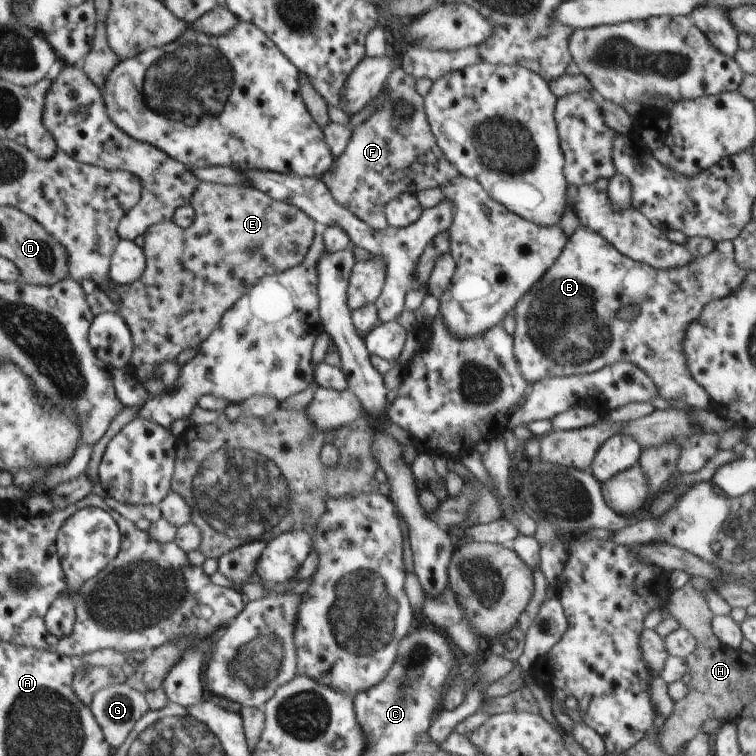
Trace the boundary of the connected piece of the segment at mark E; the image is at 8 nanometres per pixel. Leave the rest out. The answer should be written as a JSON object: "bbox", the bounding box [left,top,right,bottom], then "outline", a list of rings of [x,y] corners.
{"bbox":[99,182,316,383],"outline":[[[200,182],[192,194],[190,206],[195,212],[195,218],[188,228],[179,228],[173,221],[163,221],[144,232],[146,267],[138,280],[131,284],[117,284],[114,280],[108,280],[99,287],[114,302],[115,312],[126,322],[131,332],[133,354],[128,369],[140,383],[150,378],[156,364],[162,364],[164,360],[175,360],[180,352],[188,348],[199,348],[219,328],[222,316],[260,278],[302,264],[315,236],[316,223],[302,210],[286,202],[273,200],[264,192],[242,184],[229,186]]]}

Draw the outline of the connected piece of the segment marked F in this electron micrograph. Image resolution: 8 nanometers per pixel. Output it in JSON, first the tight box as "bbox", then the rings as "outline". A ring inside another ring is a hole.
{"bbox":[321,67,458,232],"outline":[[[397,67],[383,88],[384,100],[378,102],[377,110],[368,120],[354,127],[344,153],[321,177],[332,198],[376,232],[389,227],[384,206],[393,197],[402,192],[416,195],[426,188],[440,188],[458,175],[458,170],[450,166],[436,144],[425,114],[424,98],[416,91],[416,80]],[[396,102],[408,102],[414,112],[408,118],[400,118],[396,114]]]}

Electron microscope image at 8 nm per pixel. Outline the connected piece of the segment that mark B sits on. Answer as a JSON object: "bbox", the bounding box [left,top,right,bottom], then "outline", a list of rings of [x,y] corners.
{"bbox":[514,225,748,410],"outline":[[[580,225],[567,240],[554,265],[514,306],[514,356],[522,378],[532,385],[544,378],[594,373],[604,366],[630,362],[654,380],[659,396],[664,400],[681,400],[691,409],[708,410],[710,396],[690,376],[682,342],[688,326],[698,320],[703,307],[740,289],[747,274],[748,271],[742,270],[736,262],[732,241],[716,243],[710,254],[693,258],[682,268],[656,270],[648,264],[631,260],[600,234]]]}

